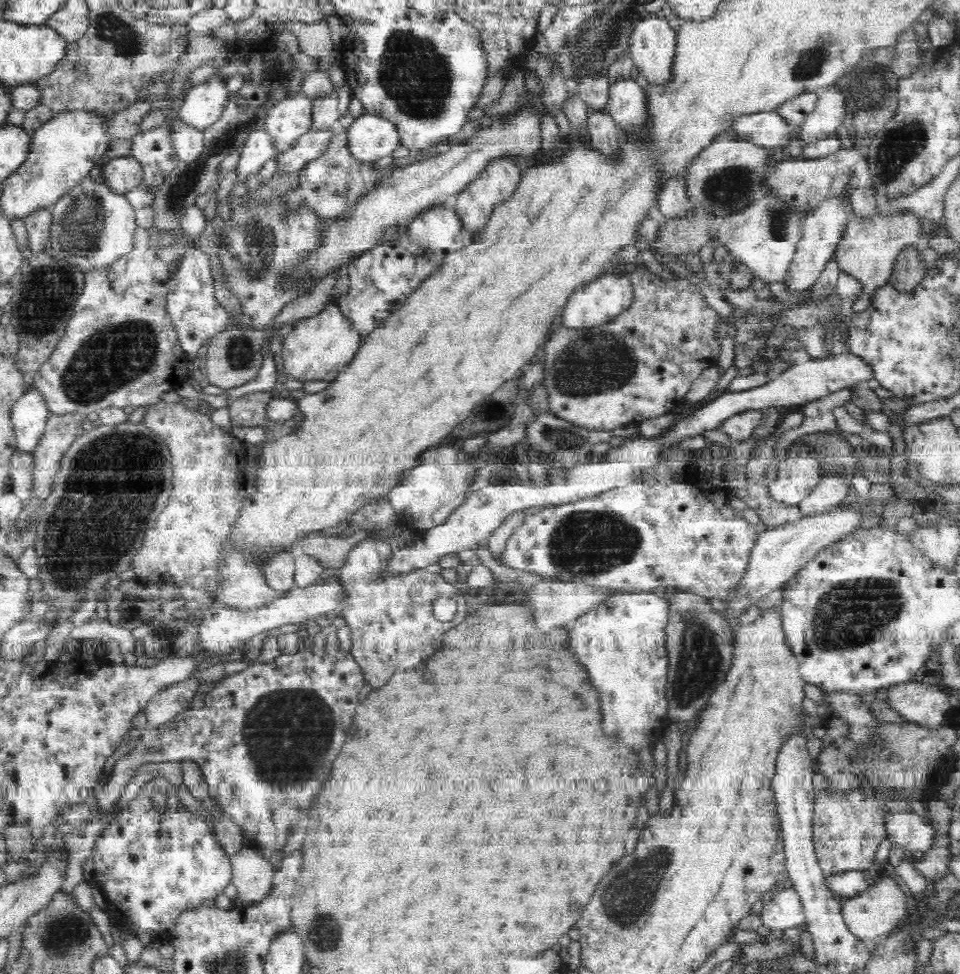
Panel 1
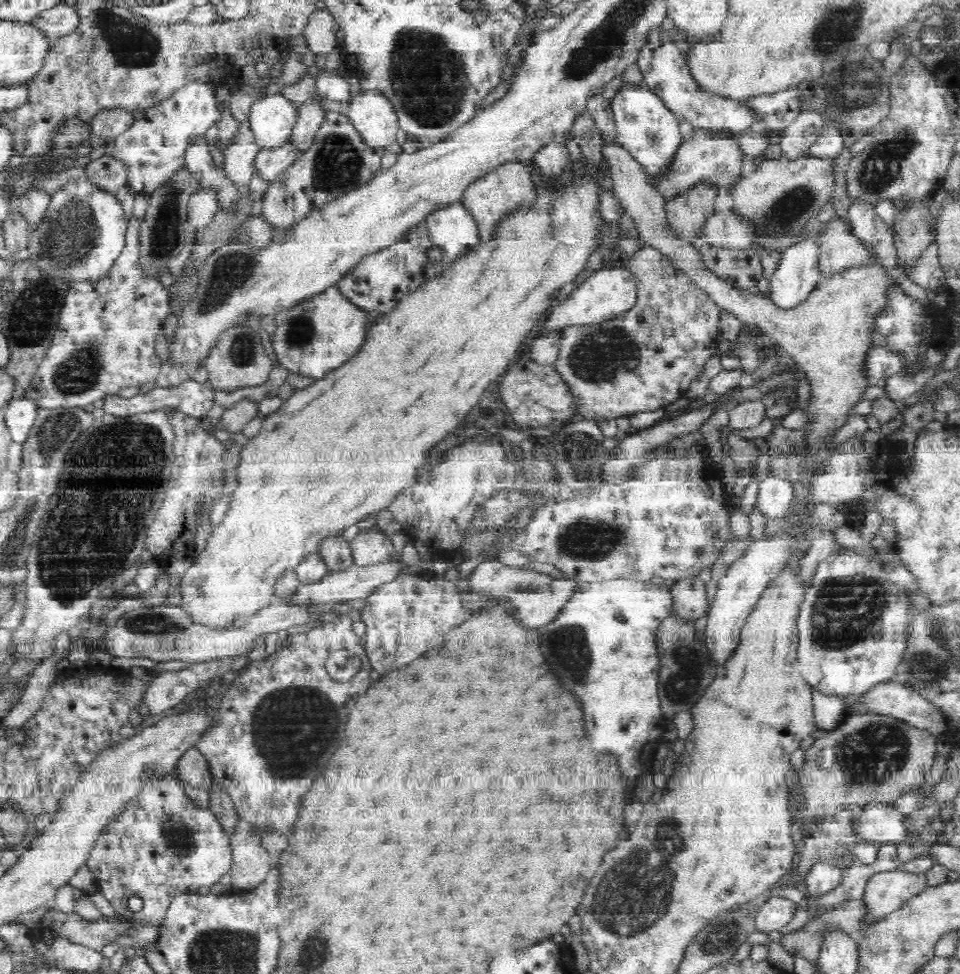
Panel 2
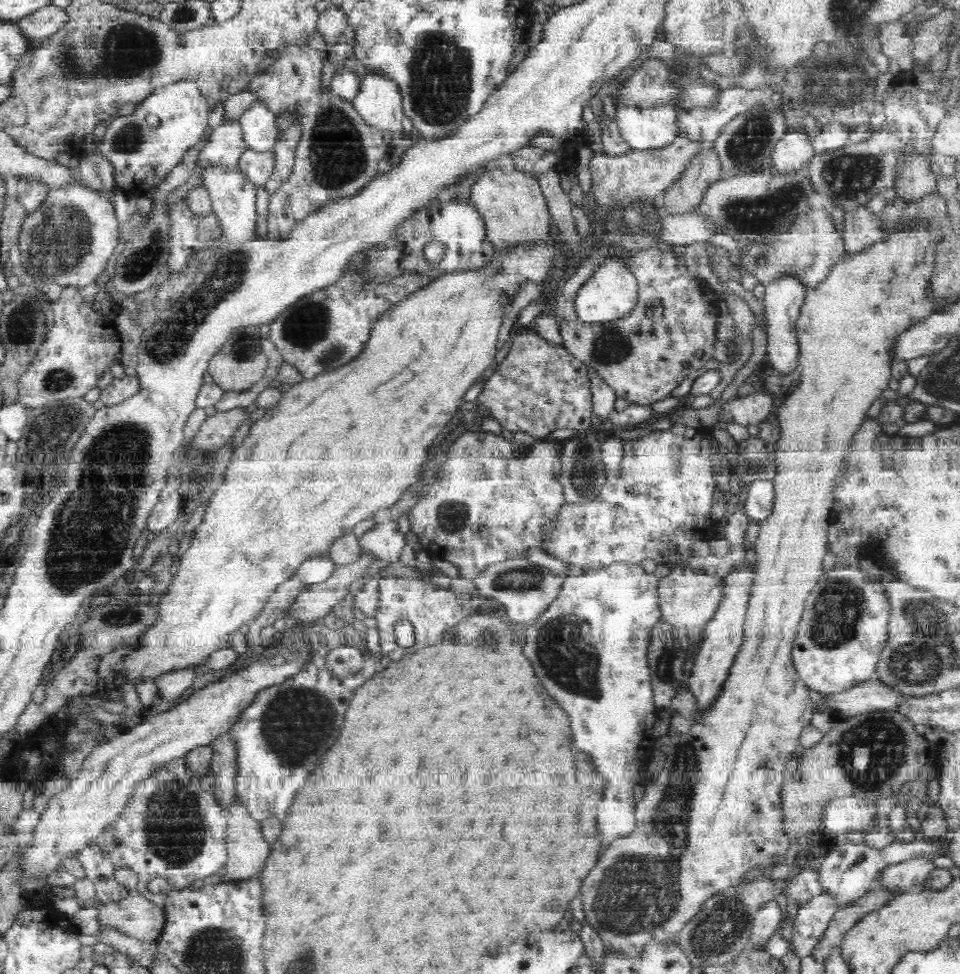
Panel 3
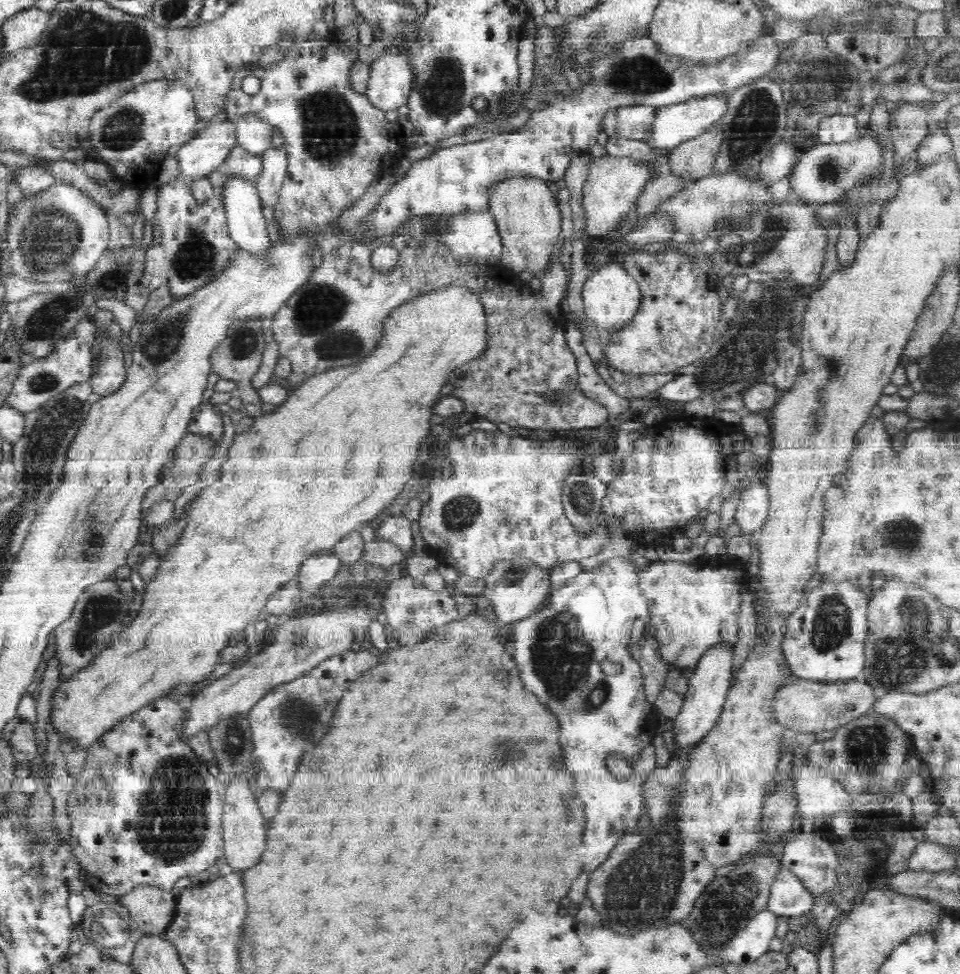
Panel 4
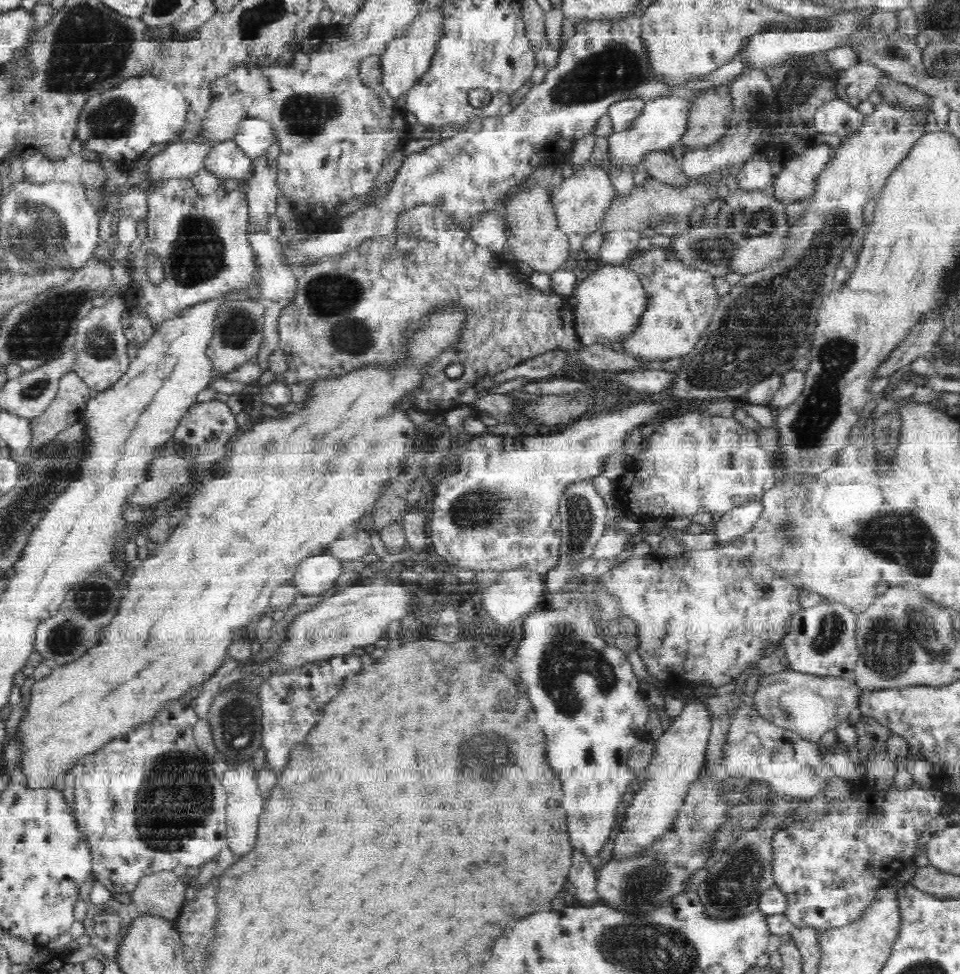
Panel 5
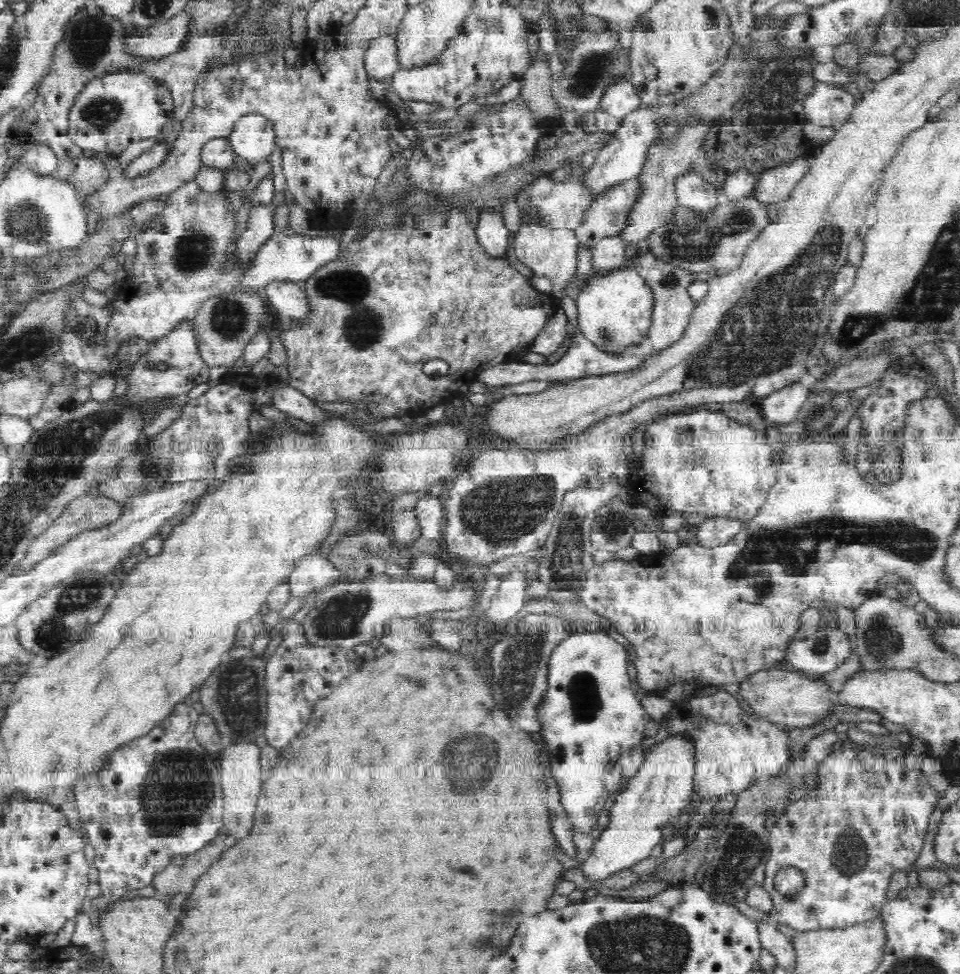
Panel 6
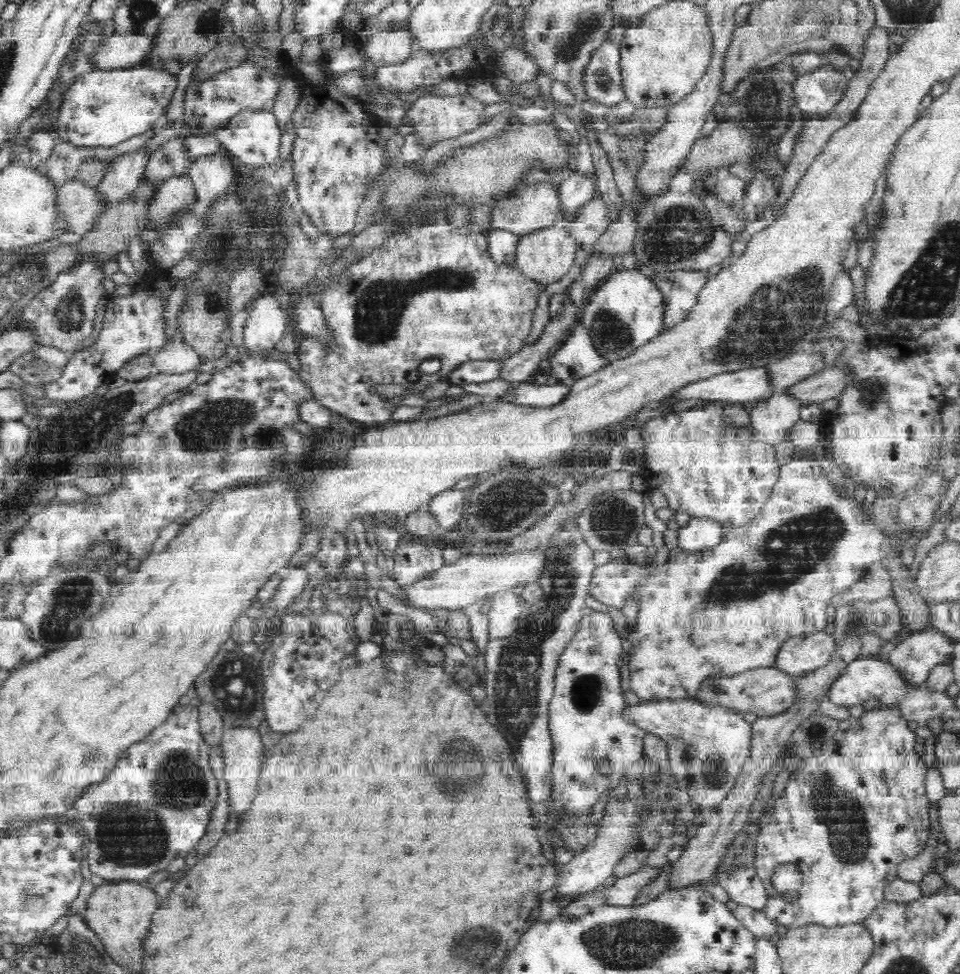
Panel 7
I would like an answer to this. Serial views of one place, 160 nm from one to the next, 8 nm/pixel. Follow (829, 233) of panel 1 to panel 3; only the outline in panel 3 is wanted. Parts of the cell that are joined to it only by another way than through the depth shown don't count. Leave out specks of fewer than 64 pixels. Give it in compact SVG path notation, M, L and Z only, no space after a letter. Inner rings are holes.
M780 278L765 285L765 294L761 299L765 305L765 321L767 328L767 354L766 360L776 374L791 376L798 370L800 360L800 347L797 337L797 320L801 315L801 308L807 289L798 280L792 278Z

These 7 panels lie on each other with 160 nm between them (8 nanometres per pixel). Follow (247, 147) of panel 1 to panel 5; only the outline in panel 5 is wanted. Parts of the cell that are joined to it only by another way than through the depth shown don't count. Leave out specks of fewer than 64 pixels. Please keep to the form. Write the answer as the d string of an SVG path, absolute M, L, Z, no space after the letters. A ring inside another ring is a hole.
M201 140L170 142L164 151L154 154L146 172L150 182L164 182L171 179L192 179L204 168L203 161L211 146Z

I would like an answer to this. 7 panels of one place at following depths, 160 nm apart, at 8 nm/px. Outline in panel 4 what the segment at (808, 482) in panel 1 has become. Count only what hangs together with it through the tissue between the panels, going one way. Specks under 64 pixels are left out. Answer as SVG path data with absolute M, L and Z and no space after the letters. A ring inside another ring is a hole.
M762 482L754 484L739 494L734 510L734 520L742 534L757 535L768 518L769 492Z

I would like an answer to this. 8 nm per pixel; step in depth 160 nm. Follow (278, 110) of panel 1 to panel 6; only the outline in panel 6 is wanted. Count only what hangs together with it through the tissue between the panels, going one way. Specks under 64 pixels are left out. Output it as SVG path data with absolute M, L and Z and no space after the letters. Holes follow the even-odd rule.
M260 113L242 115L227 137L235 157L248 161L251 169L261 171L270 160L276 146L274 125Z

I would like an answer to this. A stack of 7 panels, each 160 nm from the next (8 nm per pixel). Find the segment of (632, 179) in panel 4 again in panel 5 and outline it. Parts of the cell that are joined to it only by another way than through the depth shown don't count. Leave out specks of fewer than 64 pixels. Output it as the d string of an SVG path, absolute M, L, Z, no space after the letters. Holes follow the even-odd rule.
M585 166L572 176L562 179L554 194L550 192L549 198L556 215L556 225L569 236L569 247L572 250L579 250L584 236L596 231L598 220L607 211L611 199L616 194L608 176L609 174L600 167Z

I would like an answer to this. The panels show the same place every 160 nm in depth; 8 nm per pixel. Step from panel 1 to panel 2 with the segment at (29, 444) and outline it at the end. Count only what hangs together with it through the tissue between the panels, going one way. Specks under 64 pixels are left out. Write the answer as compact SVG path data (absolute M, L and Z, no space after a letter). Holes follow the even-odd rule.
M28 397L14 398L8 406L6 406L6 426L12 434L12 440L22 444L28 438L28 430L32 428L37 416L37 406Z

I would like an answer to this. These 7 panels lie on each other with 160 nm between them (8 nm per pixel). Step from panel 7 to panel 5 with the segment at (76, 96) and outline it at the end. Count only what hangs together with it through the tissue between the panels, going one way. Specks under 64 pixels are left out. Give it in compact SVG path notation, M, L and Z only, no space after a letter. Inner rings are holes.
M130 76L104 92L88 96L76 120L76 139L82 149L97 152L104 162L126 168L151 146L179 140L186 109L184 95L167 78Z

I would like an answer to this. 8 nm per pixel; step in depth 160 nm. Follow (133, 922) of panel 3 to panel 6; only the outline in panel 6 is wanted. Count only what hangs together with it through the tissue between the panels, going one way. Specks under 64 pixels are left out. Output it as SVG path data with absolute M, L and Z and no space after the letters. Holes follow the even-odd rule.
M224 828L218 832L218 836L206 844L194 854L187 855L183 865L168 865L164 870L156 873L153 882L153 892L162 895L168 902L167 896L172 893L188 892L192 888L196 878L204 874L204 870L220 856L220 852L226 848L224 844Z

